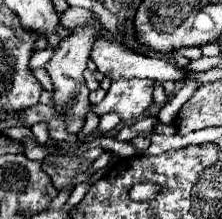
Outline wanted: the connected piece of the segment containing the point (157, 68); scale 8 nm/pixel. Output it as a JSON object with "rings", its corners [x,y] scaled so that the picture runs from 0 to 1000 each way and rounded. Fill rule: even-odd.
{"rings":[[[432,178],[432,205],[405,242],[450,333],[486,342],[505,370],[523,361],[586,361],[586,352],[694,352],[725,379],[748,370],[811,370],[847,352],[824,315],[766,297],[757,279],[622,251],[568,224],[550,196],[495,178]]]}

